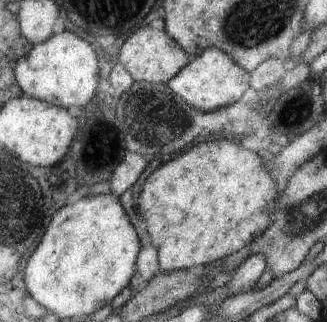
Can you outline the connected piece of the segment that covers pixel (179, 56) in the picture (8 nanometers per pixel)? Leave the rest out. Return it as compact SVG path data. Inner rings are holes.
M145 25L138 26L129 33L125 42L119 47L116 61L129 72L135 82L166 84L189 62L187 55L183 48L179 48L175 44L175 40L171 40L171 36L167 36L164 29L155 30L151 26Z

